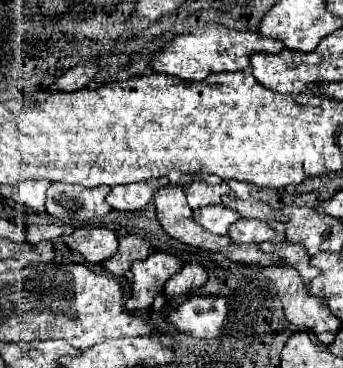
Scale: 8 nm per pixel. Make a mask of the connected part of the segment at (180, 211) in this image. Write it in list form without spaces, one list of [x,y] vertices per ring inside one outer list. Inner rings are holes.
[[[167,183],[165,187],[161,187],[157,193],[155,193],[155,211],[157,211],[157,219],[161,223],[161,227],[165,229],[167,235],[171,235],[173,239],[185,243],[185,245],[191,245],[191,247],[199,247],[199,249],[205,249],[205,251],[213,251],[213,253],[223,253],[227,259],[231,261],[239,261],[239,263],[245,263],[245,265],[269,265],[269,263],[283,263],[281,257],[277,255],[271,255],[271,253],[263,253],[259,249],[259,245],[237,245],[233,243],[227,235],[225,237],[217,237],[209,231],[205,231],[201,225],[197,225],[191,217],[191,207],[187,205],[187,199],[185,199],[185,191],[179,183]]]

